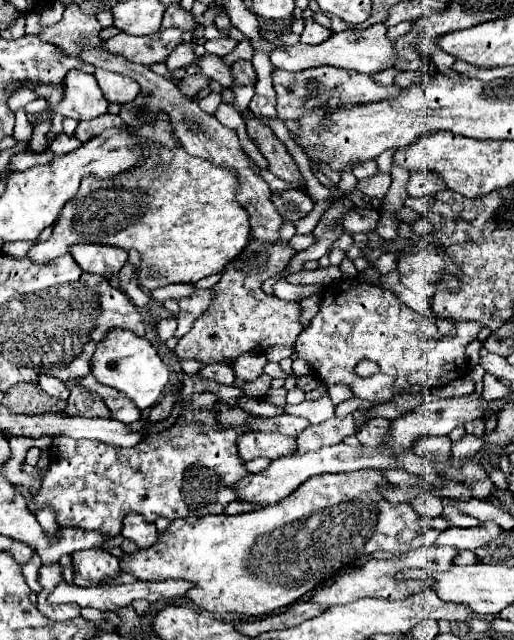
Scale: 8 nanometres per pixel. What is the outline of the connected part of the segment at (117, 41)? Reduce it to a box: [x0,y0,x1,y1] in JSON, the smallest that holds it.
[105,27,185,65]

